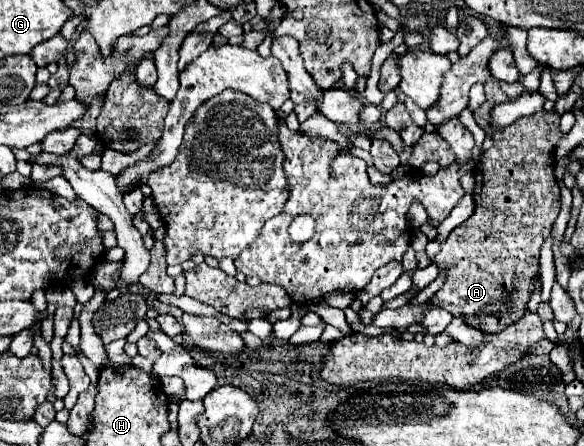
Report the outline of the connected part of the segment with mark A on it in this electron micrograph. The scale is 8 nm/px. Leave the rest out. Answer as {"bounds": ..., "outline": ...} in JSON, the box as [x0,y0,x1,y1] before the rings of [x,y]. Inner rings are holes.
{"bounds":[373,78,561,334],"outline":[[[495,78],[485,82],[485,102],[473,110],[475,122],[493,138],[493,146],[485,150],[473,170],[475,176],[475,212],[455,228],[441,244],[439,254],[431,260],[439,270],[445,270],[445,284],[421,306],[401,306],[397,310],[381,310],[373,324],[379,328],[393,326],[405,330],[411,324],[421,324],[429,306],[439,306],[457,318],[463,318],[475,330],[495,334],[517,322],[527,310],[527,302],[535,290],[539,276],[539,252],[551,226],[559,214],[559,184],[553,176],[553,150],[561,138],[557,110],[531,114],[507,126],[499,134],[487,130],[487,114],[491,106],[507,102],[507,94]]]}

